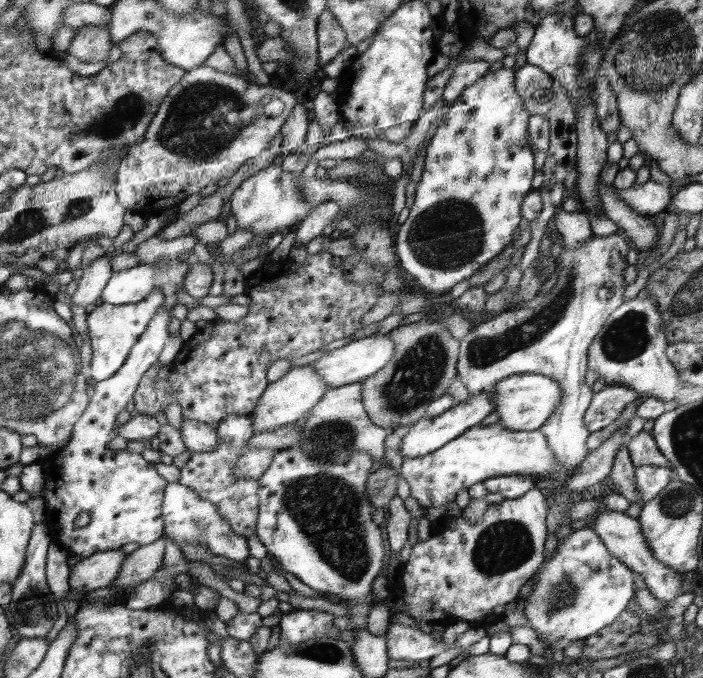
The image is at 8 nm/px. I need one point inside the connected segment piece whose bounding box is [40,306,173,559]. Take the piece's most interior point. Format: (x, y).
(122, 495)

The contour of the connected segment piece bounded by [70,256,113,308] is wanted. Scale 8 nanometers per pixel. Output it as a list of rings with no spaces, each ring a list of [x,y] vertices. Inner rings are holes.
[[[110,256],[100,257],[91,262],[88,268],[83,269],[76,292],[70,296],[72,304],[84,308],[93,305],[101,298],[101,292],[108,284],[112,273]]]

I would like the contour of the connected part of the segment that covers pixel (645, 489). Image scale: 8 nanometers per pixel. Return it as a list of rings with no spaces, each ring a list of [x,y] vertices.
[[[654,465],[635,467],[636,488],[642,504],[646,504],[646,502],[650,502],[650,499],[658,496],[674,477],[674,472],[666,467]]]

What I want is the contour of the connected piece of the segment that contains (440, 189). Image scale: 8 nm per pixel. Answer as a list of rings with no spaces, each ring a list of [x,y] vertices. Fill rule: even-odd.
[[[506,56],[503,60],[504,66],[500,70],[490,72],[488,75],[483,76],[479,82],[465,89],[463,94],[460,94],[460,97],[457,97],[455,101],[450,104],[449,111],[442,117],[440,125],[437,126],[436,132],[434,132],[430,143],[428,143],[428,147],[426,147],[424,168],[422,170],[422,176],[417,182],[416,196],[410,208],[409,217],[400,225],[400,230],[396,232],[396,234],[398,234],[397,251],[399,253],[402,272],[414,286],[417,286],[425,293],[433,295],[434,297],[446,297],[457,282],[468,280],[475,272],[478,272],[482,266],[488,264],[491,258],[498,256],[498,254],[510,244],[512,234],[514,234],[518,222],[522,220],[523,200],[524,197],[530,193],[530,188],[532,188],[533,185],[532,178],[534,178],[534,172],[537,172],[537,170],[534,168],[532,150],[530,150],[528,144],[526,144],[526,140],[528,140],[526,124],[530,122],[530,114],[527,110],[524,110],[524,106],[522,106],[523,100],[516,91],[515,72],[512,70],[516,63],[515,58],[515,56]]]

